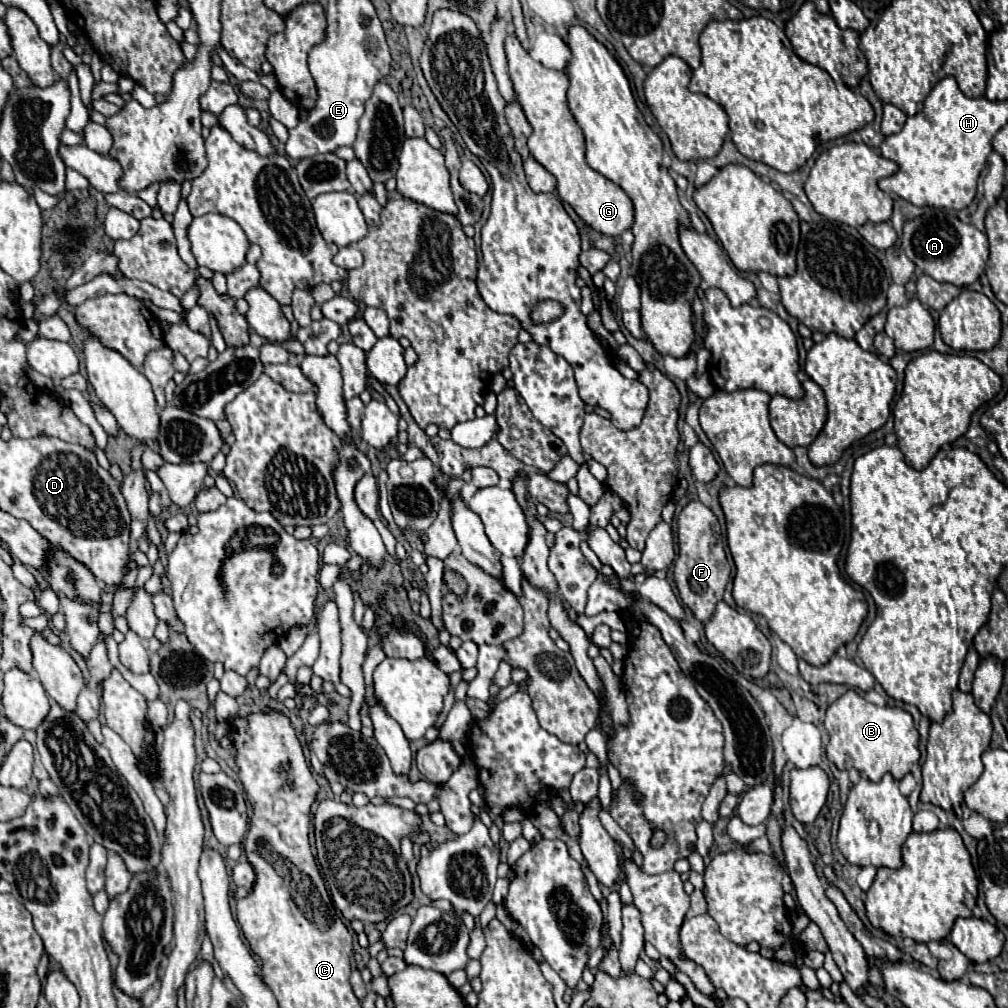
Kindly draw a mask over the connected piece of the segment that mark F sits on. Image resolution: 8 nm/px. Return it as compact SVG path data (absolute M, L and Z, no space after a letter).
M691 500L677 518L677 542L679 542L679 553L674 561L673 576L675 586L679 590L679 596L685 606L693 610L693 614L707 622L711 614L715 612L715 604L723 598L725 584L729 580L729 562L723 550L723 538L719 530L717 516L709 506L705 506L699 500Z

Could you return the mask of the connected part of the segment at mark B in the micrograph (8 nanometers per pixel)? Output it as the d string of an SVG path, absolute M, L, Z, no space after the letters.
M855 690L845 692L839 700L835 700L827 708L825 728L829 732L827 758L839 770L857 768L867 774L869 780L879 782L885 772L889 772L895 780L901 780L909 774L911 766L919 762L919 734L913 726L913 718L909 712L891 706L875 706L859 696Z

